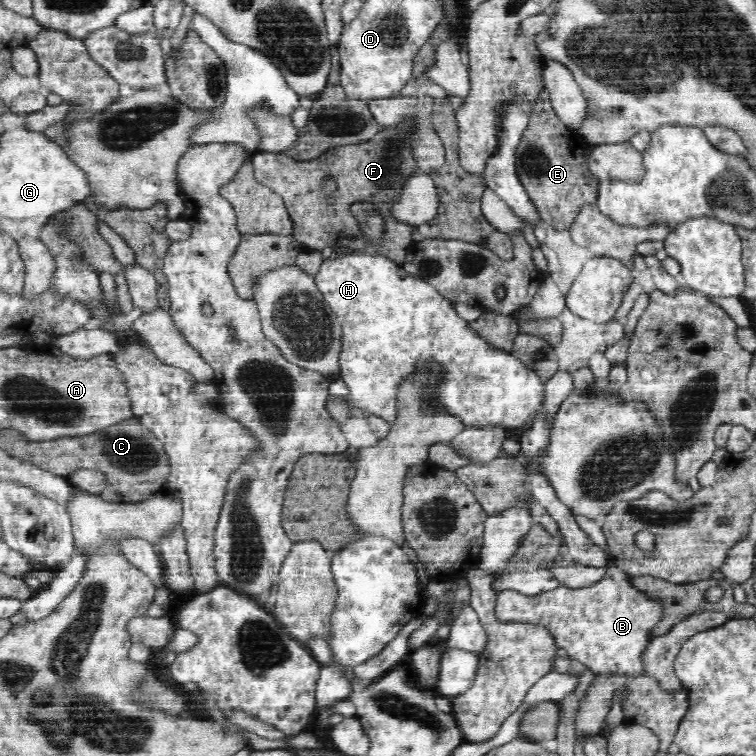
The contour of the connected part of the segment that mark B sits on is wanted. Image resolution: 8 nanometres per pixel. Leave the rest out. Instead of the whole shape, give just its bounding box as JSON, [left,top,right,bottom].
[495,514,664,678]

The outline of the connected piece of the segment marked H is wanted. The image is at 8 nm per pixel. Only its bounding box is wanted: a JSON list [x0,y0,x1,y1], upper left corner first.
[314,251,545,431]

